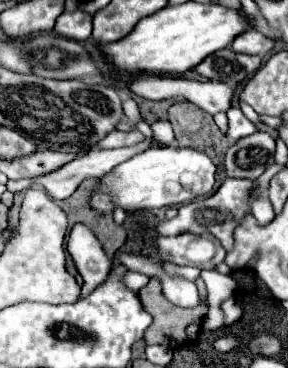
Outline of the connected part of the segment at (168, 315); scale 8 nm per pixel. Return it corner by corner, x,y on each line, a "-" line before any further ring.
150,280
140,292
138,292
144,308
154,316
154,322
146,330
146,344
164,344
168,348
178,348
188,342
186,338
186,326
196,320
204,318
208,308
196,306
196,308
178,308
170,304
162,296
162,288
158,280

